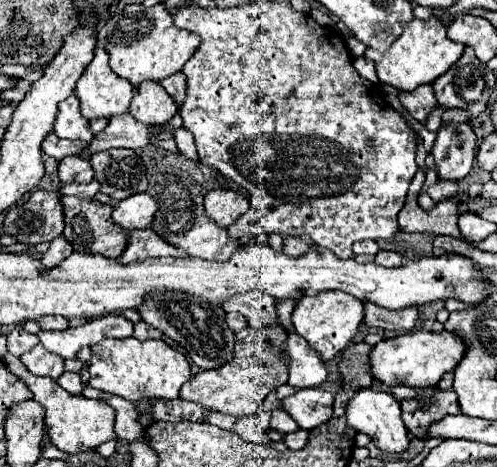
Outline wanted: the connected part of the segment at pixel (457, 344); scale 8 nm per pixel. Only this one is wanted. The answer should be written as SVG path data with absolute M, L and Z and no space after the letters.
M417 331L377 343L371 351L369 367L373 377L385 385L409 385L409 387L437 385L437 381L441 381L445 373L453 371L459 365L465 349L467 349L465 341L455 333Z

